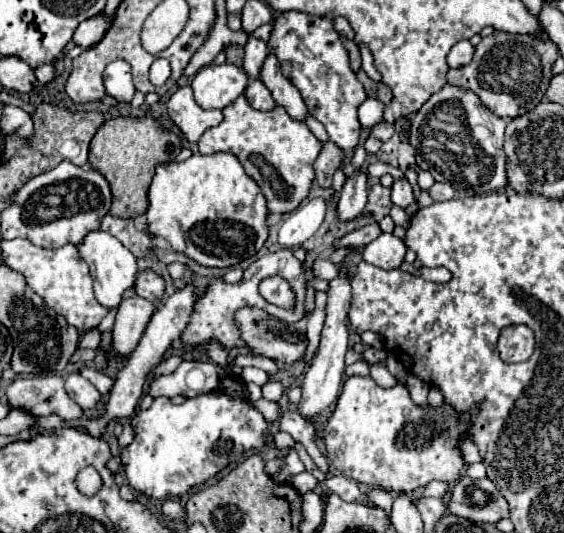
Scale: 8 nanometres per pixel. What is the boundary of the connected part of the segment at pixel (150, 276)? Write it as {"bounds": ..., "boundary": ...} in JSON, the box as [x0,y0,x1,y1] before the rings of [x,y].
{"bounds":[135,270,165,306],"boundary":[[[145,270],[145,272],[139,272],[137,282],[135,282],[135,290],[137,290],[137,296],[143,296],[143,298],[151,300],[151,302],[157,306],[157,302],[159,302],[161,296],[163,296],[165,282],[163,282],[163,278],[157,276],[155,272]]]}

